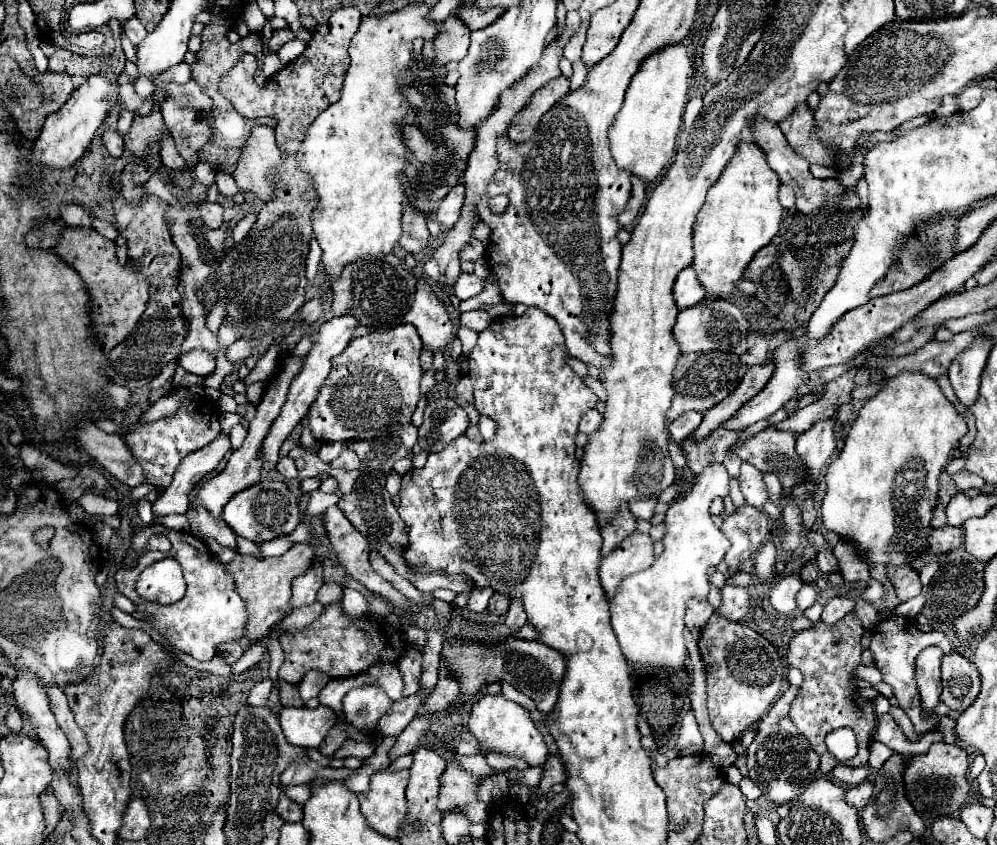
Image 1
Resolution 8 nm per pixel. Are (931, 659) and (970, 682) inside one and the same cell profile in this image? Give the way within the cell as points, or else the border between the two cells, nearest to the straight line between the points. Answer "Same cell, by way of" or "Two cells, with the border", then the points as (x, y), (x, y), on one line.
Two cells, with the border (940, 701), (940, 696), (942, 693), (942, 677), (940, 668), (942, 658), (945, 653)

